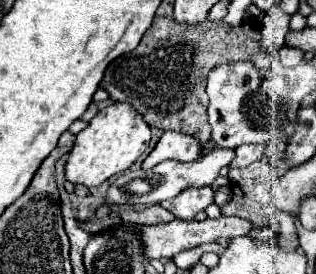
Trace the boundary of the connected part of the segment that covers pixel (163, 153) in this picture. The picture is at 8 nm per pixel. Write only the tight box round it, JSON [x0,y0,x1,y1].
[142,132,200,170]

